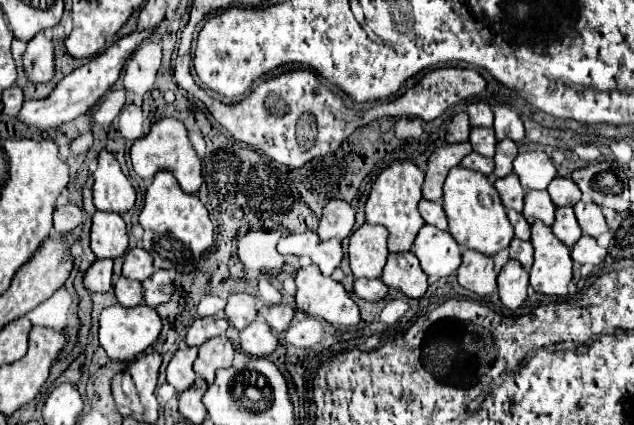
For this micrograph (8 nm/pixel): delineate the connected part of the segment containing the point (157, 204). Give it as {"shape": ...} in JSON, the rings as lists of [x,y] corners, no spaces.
{"shape":[[[160,171],[146,189],[140,225],[144,229],[144,249],[154,257],[154,265],[158,269],[162,269],[162,261],[166,261],[166,269],[190,273],[196,269],[204,251],[214,243],[214,225],[210,221],[208,209],[198,195],[184,193],[174,175],[168,171]]]}

